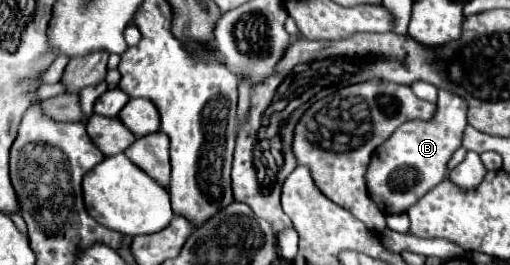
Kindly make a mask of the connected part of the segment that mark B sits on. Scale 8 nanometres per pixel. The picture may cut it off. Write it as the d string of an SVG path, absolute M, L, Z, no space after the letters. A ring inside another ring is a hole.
M438 89L438 113L432 121L414 121L398 127L372 155L366 179L368 191L386 215L406 213L426 191L446 179L448 161L462 145L462 131L466 129L466 101L450 91Z

